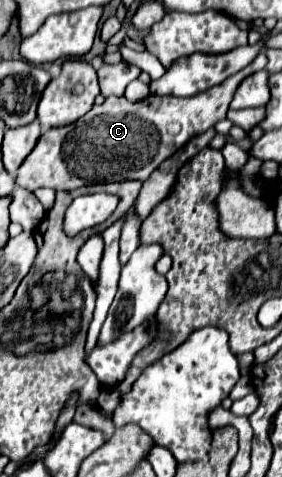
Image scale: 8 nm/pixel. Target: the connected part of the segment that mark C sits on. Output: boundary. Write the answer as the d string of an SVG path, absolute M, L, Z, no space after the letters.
M258 54L252 64L248 64L246 68L242 68L240 72L236 72L234 76L230 76L228 80L224 80L218 86L212 86L196 96L190 98L172 98L172 96L148 96L144 100L138 102L128 102L126 98L118 98L118 96L108 96L104 100L104 104L94 106L88 114L84 114L80 120L62 126L62 128L52 128L46 130L36 148L26 156L24 164L18 170L16 176L16 184L20 188L26 188L30 192L38 190L38 188L52 188L52 190L74 190L80 186L88 186L88 184L102 184L102 182L120 182L120 180L148 180L148 176L158 168L158 164L162 164L168 156L172 156L172 152L178 152L180 148L184 148L184 144L188 144L188 140L192 140L192 136L198 136L200 132L212 128L216 122L226 118L228 106L232 102L234 90L238 88L238 84L254 74L256 70L262 70L266 66L266 54Z

